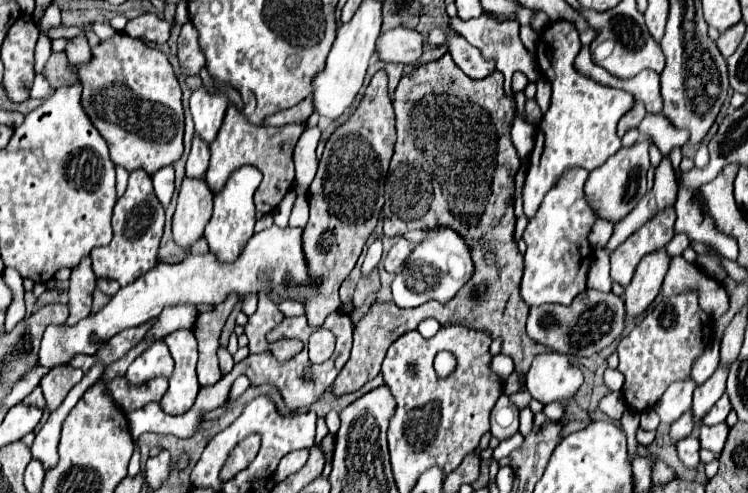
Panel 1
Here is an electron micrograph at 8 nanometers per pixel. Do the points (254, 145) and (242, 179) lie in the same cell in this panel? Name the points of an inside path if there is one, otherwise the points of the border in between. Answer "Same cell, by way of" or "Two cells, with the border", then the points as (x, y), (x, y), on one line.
Two cells, with the border (218, 192), (228, 182), (229, 176), (239, 168), (242, 168), (244, 165), (257, 167), (261, 171), (262, 182), (257, 188), (254, 205)

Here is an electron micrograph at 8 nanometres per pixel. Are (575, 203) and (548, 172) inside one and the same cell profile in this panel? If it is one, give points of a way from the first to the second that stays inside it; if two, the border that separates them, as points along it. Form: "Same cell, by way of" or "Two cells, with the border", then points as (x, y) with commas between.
Two cells, with the border (540, 205), (542, 199), (546, 196), (546, 191), (549, 191), (550, 187), (553, 187), (553, 184), (557, 182), (557, 180), (569, 168), (580, 167)

